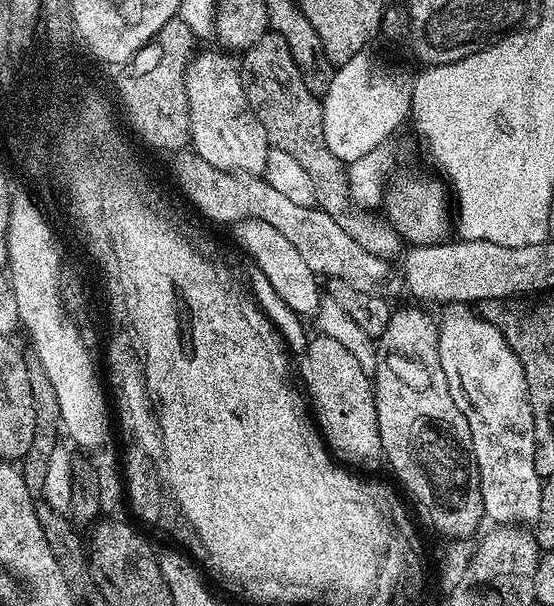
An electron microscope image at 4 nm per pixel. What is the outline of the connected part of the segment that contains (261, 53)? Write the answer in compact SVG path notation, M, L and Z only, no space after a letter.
M268 32L247 50L242 51L243 66L238 67L239 79L245 88L245 100L249 100L249 108L261 120L261 128L265 128L267 141L272 147L288 156L294 156L297 164L305 168L309 181L313 184L315 206L325 211L336 224L357 240L365 252L378 258L395 260L405 248L402 236L391 227L391 223L382 217L374 218L374 213L353 208L347 166L325 144L325 128L323 127L323 103L309 88L305 88L305 80L293 60L289 46L281 36Z

